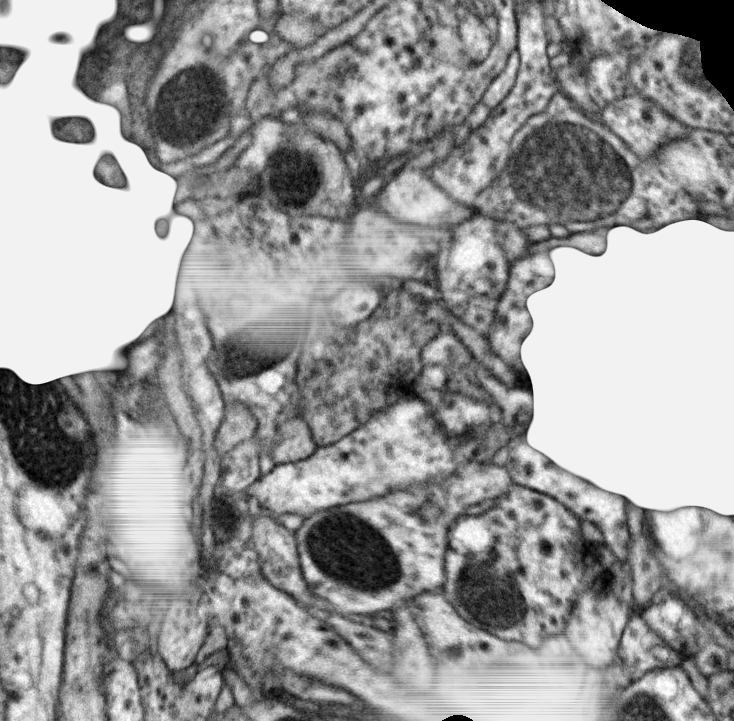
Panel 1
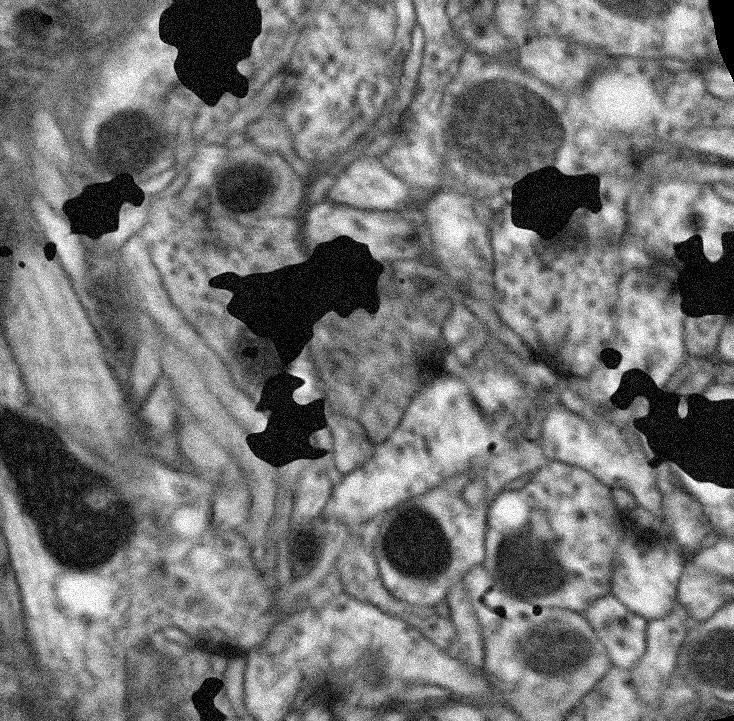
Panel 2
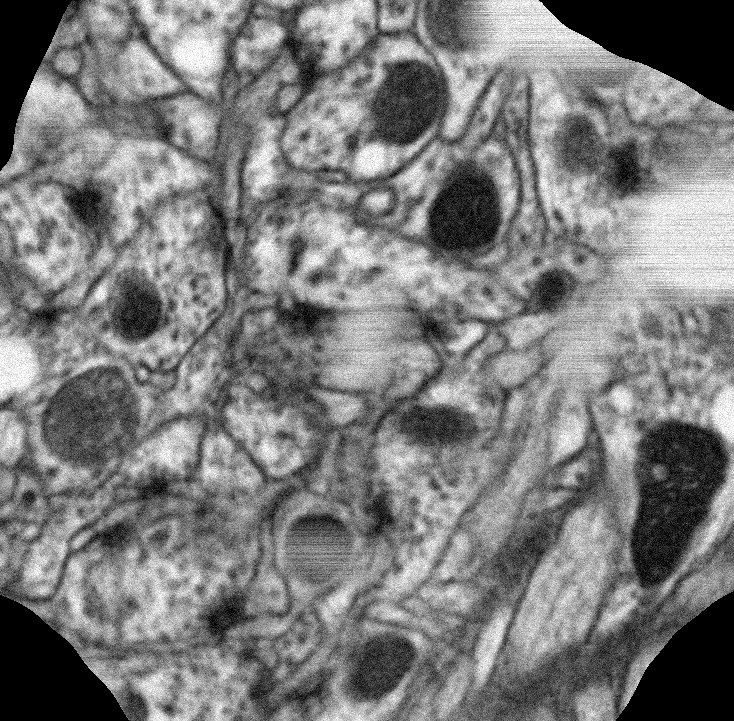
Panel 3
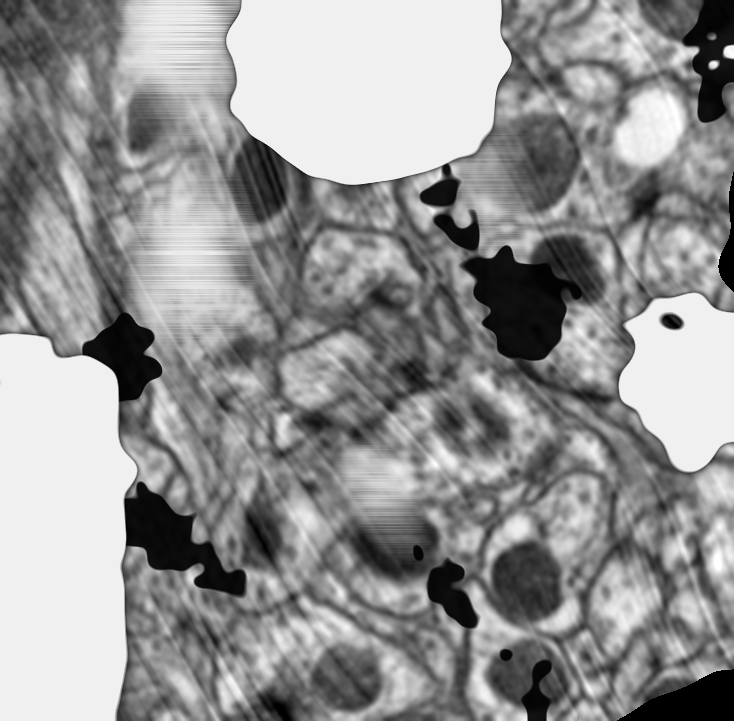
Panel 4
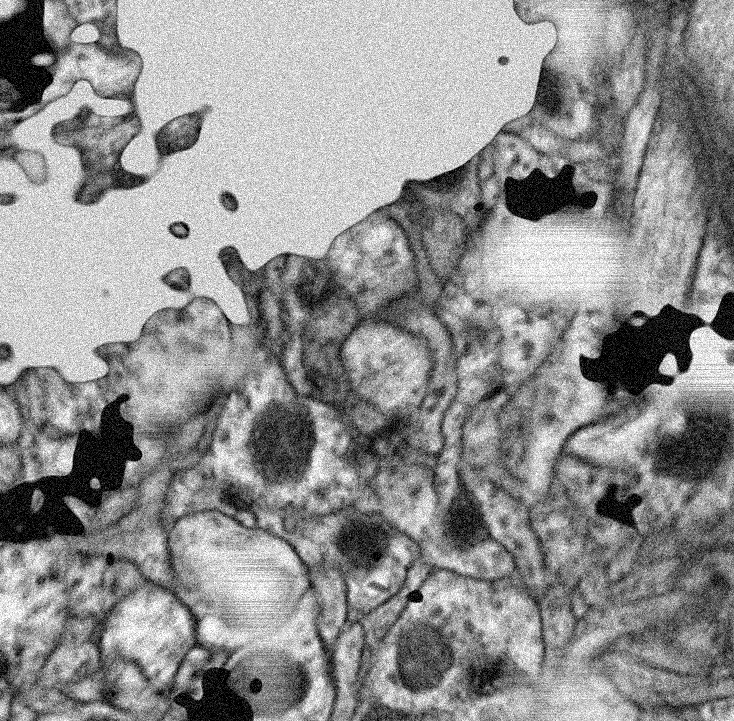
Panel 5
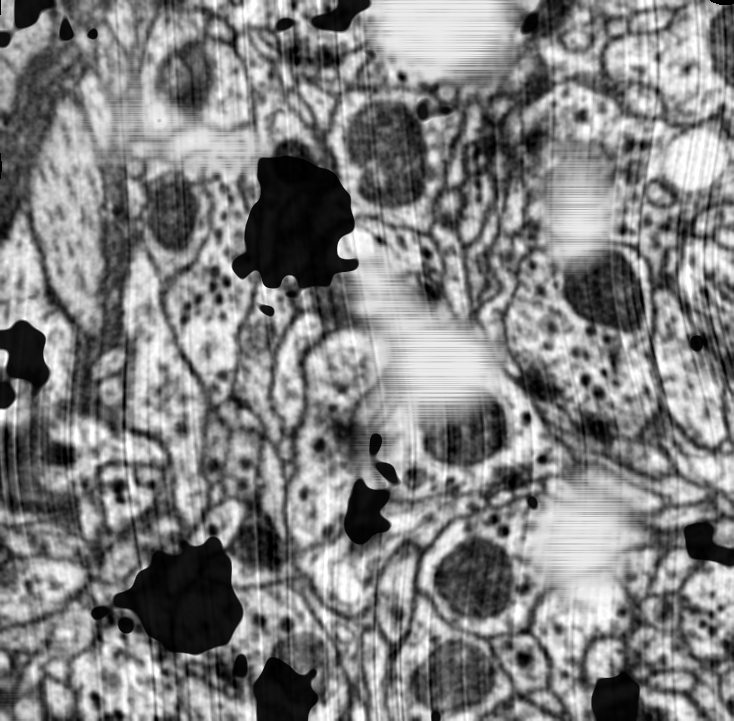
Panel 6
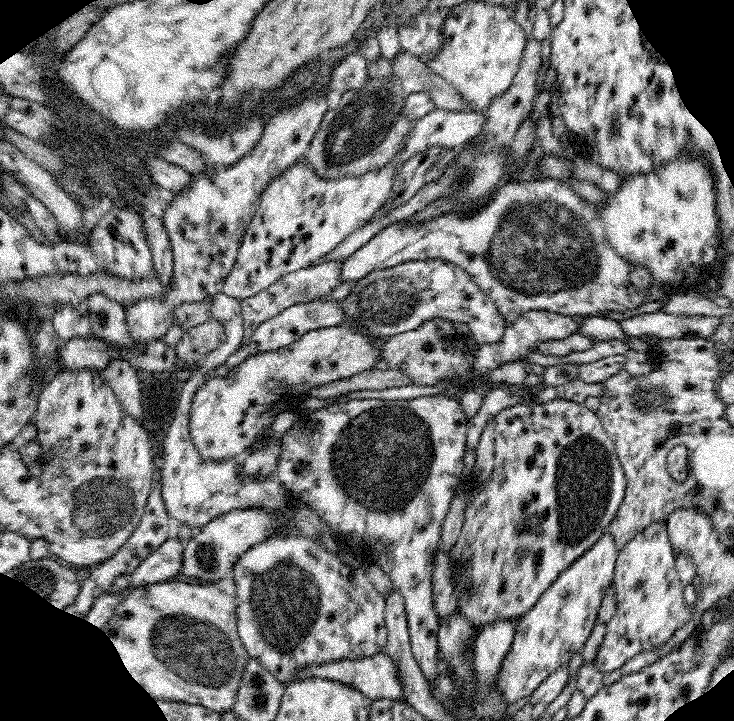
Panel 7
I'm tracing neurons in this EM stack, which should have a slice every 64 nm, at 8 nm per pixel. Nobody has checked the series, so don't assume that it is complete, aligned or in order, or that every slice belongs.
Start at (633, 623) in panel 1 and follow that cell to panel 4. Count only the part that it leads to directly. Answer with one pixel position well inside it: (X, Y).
(670, 647)

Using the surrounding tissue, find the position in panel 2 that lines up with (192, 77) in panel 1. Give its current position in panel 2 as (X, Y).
(129, 117)

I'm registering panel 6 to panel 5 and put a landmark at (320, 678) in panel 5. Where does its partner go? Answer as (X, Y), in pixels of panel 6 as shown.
(401, 683)

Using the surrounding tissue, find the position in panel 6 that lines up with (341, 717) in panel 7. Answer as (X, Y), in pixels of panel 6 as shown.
(597, 603)

